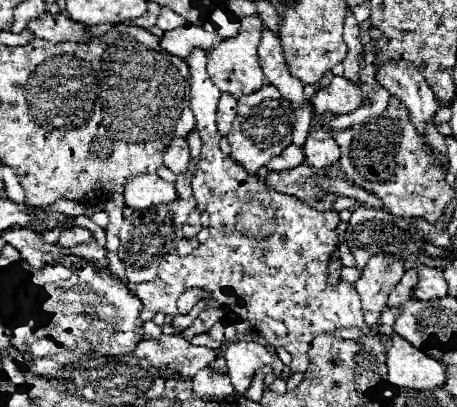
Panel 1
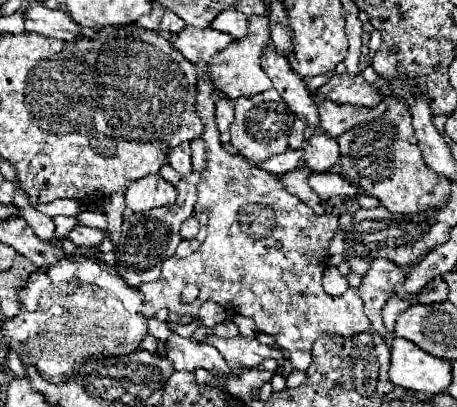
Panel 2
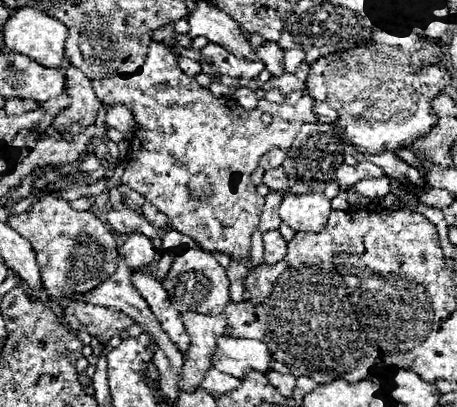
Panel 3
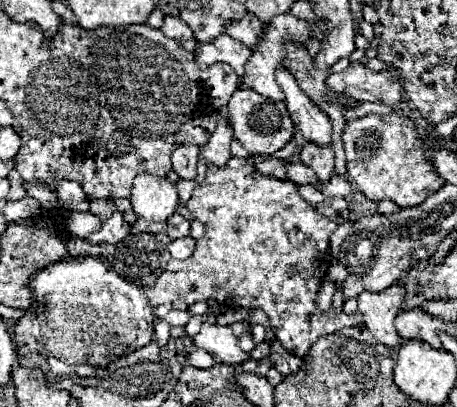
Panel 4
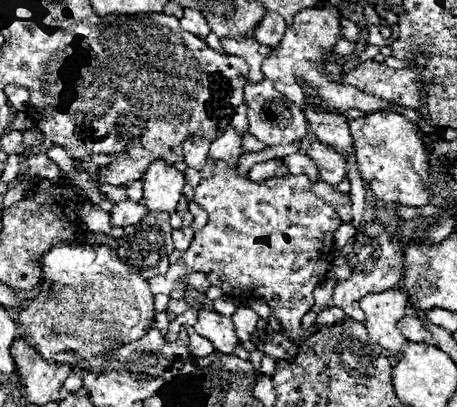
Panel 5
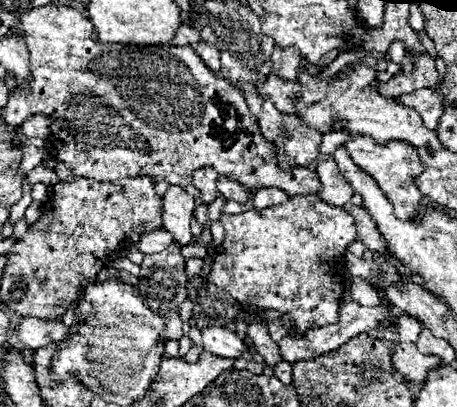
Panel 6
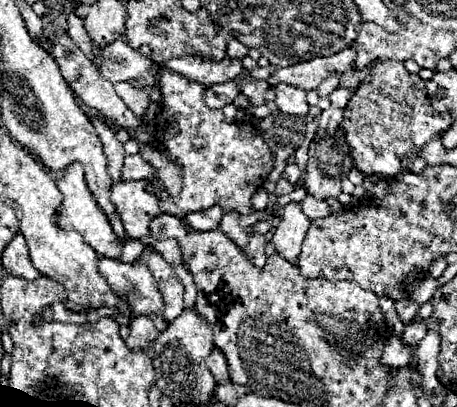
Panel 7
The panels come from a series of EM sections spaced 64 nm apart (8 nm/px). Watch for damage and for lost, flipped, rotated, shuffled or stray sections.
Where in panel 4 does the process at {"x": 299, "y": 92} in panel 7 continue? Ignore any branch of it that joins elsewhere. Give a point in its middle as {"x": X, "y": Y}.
{"x": 220, "y": 341}

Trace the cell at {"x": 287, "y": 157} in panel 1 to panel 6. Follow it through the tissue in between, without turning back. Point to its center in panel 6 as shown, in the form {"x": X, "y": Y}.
{"x": 264, "y": 198}

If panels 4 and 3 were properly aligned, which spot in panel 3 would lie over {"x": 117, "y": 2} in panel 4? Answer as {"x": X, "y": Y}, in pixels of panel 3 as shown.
{"x": 339, "y": 405}

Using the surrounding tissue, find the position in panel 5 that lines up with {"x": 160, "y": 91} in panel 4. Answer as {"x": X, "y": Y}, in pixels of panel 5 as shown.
{"x": 172, "y": 80}

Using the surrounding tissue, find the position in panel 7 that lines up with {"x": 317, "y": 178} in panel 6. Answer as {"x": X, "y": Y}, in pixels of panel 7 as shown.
{"x": 149, "y": 224}

